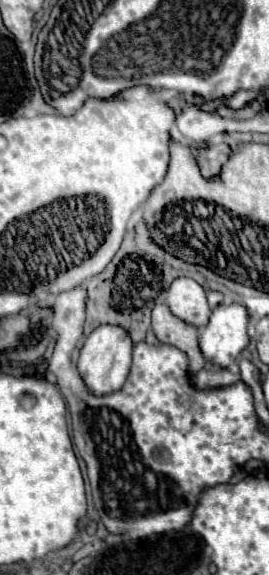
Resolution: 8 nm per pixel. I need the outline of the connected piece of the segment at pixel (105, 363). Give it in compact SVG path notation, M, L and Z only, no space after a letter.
M100 325L100 329L94 329L84 341L78 359L80 377L84 379L92 395L110 395L118 391L128 377L130 365L132 365L132 339L128 337L128 333L124 333L124 329L116 329L114 325Z

